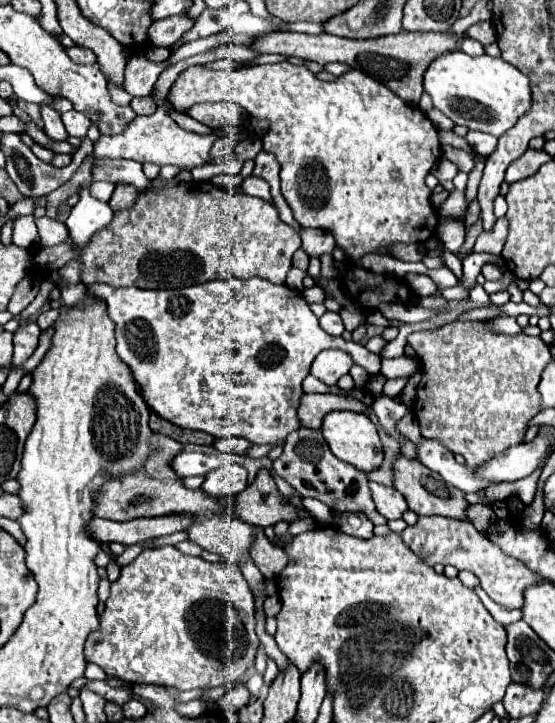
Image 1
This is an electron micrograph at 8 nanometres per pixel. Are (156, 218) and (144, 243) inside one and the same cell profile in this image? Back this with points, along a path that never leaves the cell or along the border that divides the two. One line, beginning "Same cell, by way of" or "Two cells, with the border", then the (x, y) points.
Same cell, by way of (149, 240)

